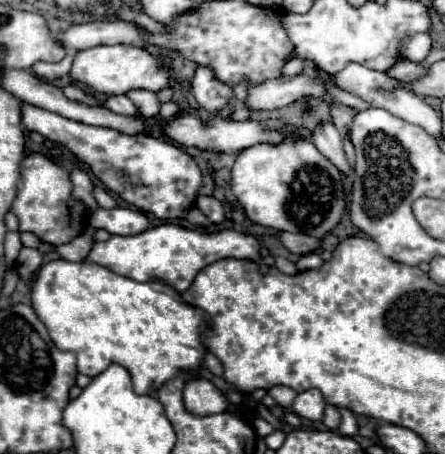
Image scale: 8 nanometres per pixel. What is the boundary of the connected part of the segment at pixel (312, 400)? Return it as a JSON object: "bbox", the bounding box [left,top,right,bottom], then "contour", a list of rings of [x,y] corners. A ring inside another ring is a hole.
{"bbox":[291,388,325,420],"contour":[[[317,388],[297,394],[297,398],[291,404],[291,412],[299,414],[301,418],[307,418],[307,420],[321,420],[323,410],[325,410],[325,400]]]}

